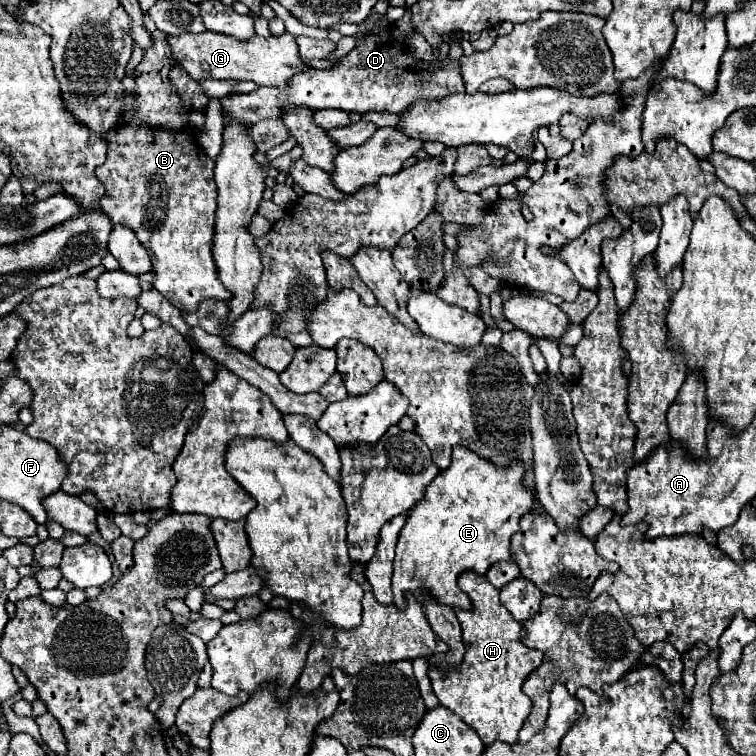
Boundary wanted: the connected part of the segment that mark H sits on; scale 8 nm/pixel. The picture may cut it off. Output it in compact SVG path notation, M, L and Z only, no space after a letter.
M462 573L458 585L474 605L472 611L456 611L466 651L462 665L456 669L446 673L430 669L432 691L442 707L456 713L478 733L484 745L494 741L512 745L516 743L524 721L532 713L532 703L522 693L522 683L542 663L544 653L522 643L524 627L512 617L508 609L504 609L498 599L498 589L490 585L486 577L476 573Z

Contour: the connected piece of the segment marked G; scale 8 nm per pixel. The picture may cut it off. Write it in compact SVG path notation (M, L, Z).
M204 31L202 35L184 35L184 37L170 37L170 47L174 59L186 69L186 73L194 79L238 79L238 81L254 81L256 85L268 87L288 87L290 79L300 73L308 71L306 65L298 57L298 49L294 37L284 33L280 37L252 37L252 41L236 41L234 37L224 37L222 33Z

